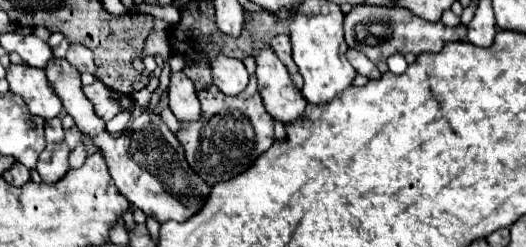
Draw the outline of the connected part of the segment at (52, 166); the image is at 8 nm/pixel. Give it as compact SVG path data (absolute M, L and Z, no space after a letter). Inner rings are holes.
M58 142L58 144L48 144L42 152L42 156L38 158L38 174L42 176L42 180L46 184L58 182L70 168L68 168L68 146L66 142Z

